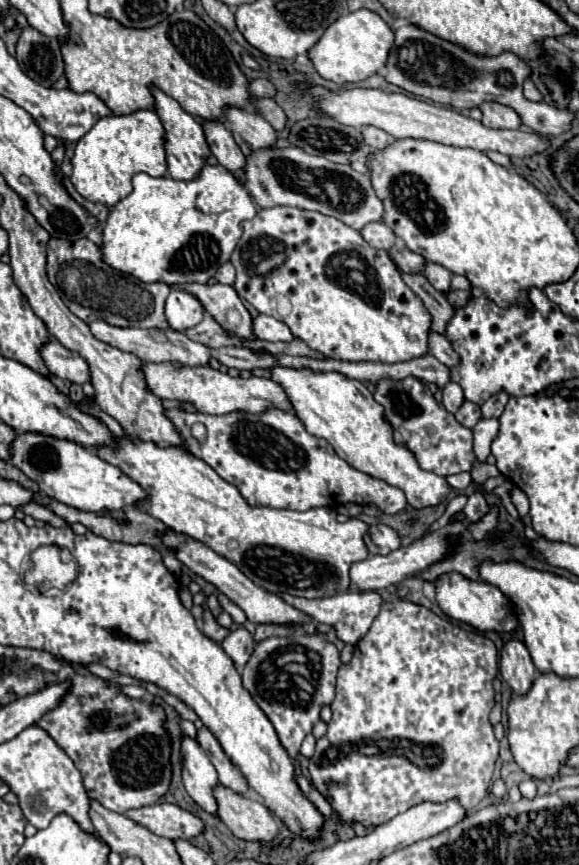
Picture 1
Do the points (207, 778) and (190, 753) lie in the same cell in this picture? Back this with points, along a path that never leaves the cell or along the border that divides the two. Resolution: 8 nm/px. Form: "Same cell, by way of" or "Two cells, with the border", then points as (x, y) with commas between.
Same cell, by way of (194, 771)

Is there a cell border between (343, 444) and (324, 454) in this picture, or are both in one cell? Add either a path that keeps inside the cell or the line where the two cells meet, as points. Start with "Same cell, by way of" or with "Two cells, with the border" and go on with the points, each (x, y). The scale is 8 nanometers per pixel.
Two cells, with the border (308, 432), (311, 435), (315, 435), (315, 437), (329, 441), (333, 449), (339, 454), (339, 457), (347, 461), (351, 467), (357, 469)

